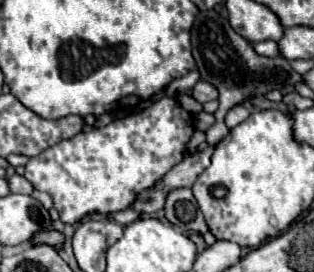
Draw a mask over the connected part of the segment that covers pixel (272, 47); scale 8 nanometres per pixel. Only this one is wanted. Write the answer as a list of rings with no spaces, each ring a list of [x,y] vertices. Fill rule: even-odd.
[[[260,41],[260,43],[252,43],[252,49],[264,57],[276,57],[278,55],[278,45],[276,41]]]

